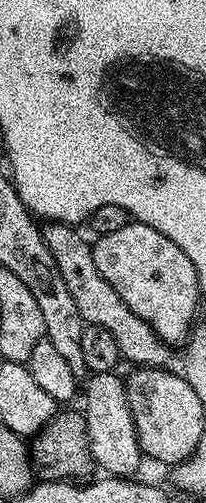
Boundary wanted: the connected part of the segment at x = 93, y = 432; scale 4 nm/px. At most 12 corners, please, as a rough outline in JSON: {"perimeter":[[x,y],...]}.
{"perimeter":[[118,372],[92,373],[81,412],[89,451],[104,474],[139,469],[127,387]]}

